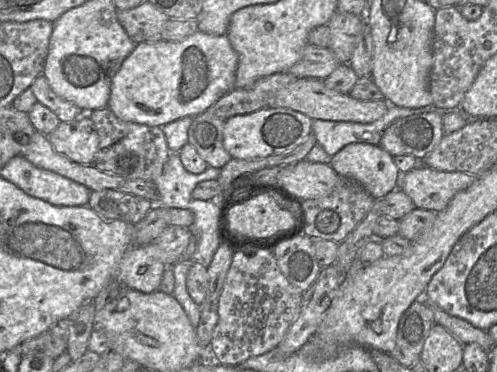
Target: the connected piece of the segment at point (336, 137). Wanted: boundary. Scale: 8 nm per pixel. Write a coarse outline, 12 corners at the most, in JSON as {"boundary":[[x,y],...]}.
{"boundary":[[389,104],[371,123],[312,120],[316,142],[333,157],[351,143],[379,145],[395,120],[424,112],[442,116],[460,109]]}

